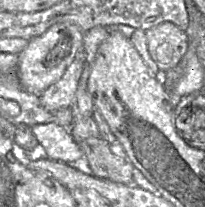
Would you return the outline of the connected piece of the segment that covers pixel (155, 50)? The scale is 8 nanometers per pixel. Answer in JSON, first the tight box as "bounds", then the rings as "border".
{"bounds":[145,21,189,71],"border":[[[166,21],[145,32],[149,53],[160,70],[167,71],[182,60],[189,46],[186,31]]]}

